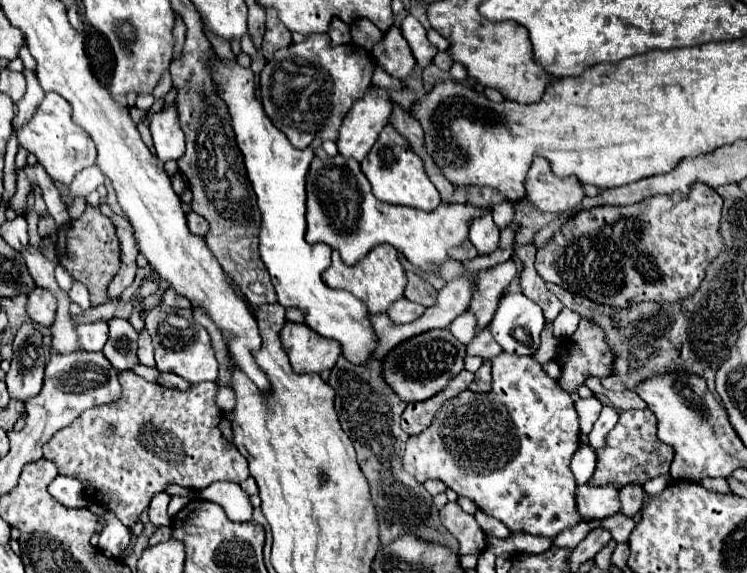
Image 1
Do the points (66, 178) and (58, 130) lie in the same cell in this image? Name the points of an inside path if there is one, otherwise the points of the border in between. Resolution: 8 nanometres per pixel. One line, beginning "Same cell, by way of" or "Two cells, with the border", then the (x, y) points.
Same cell, by way of (52, 135)

